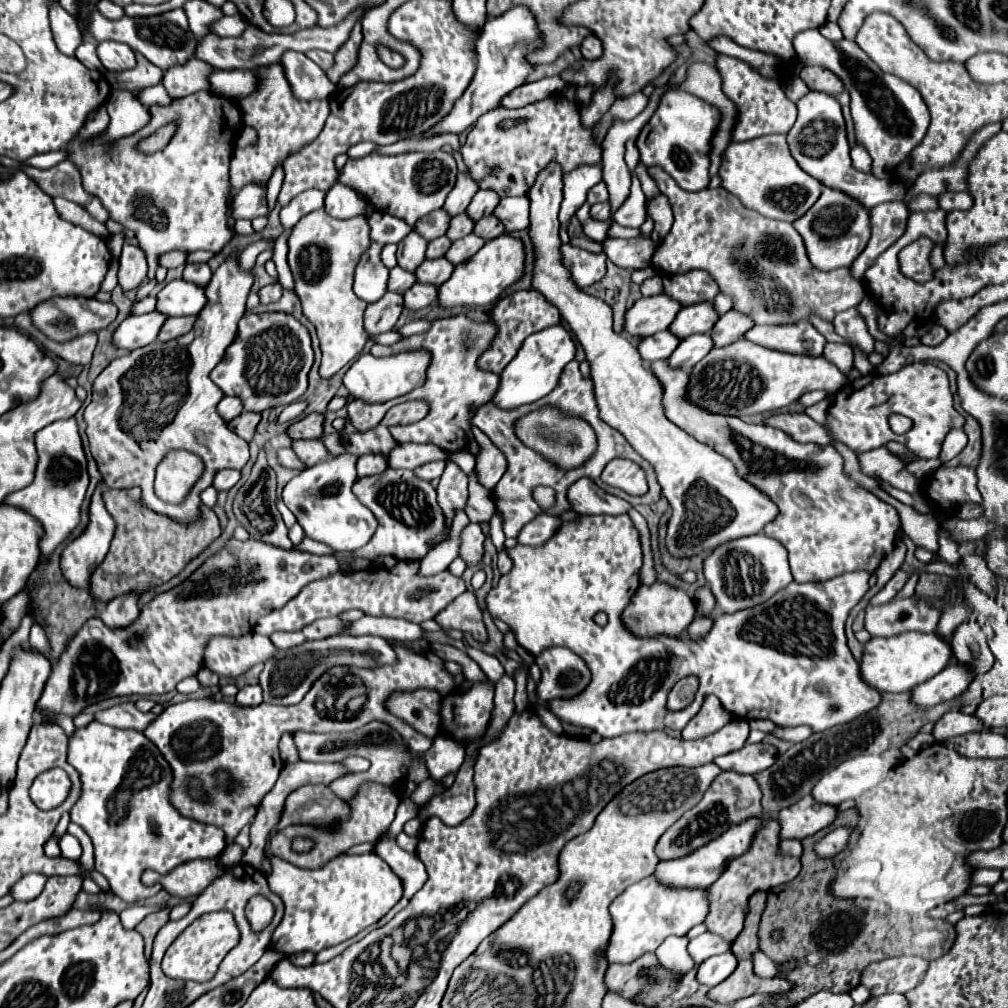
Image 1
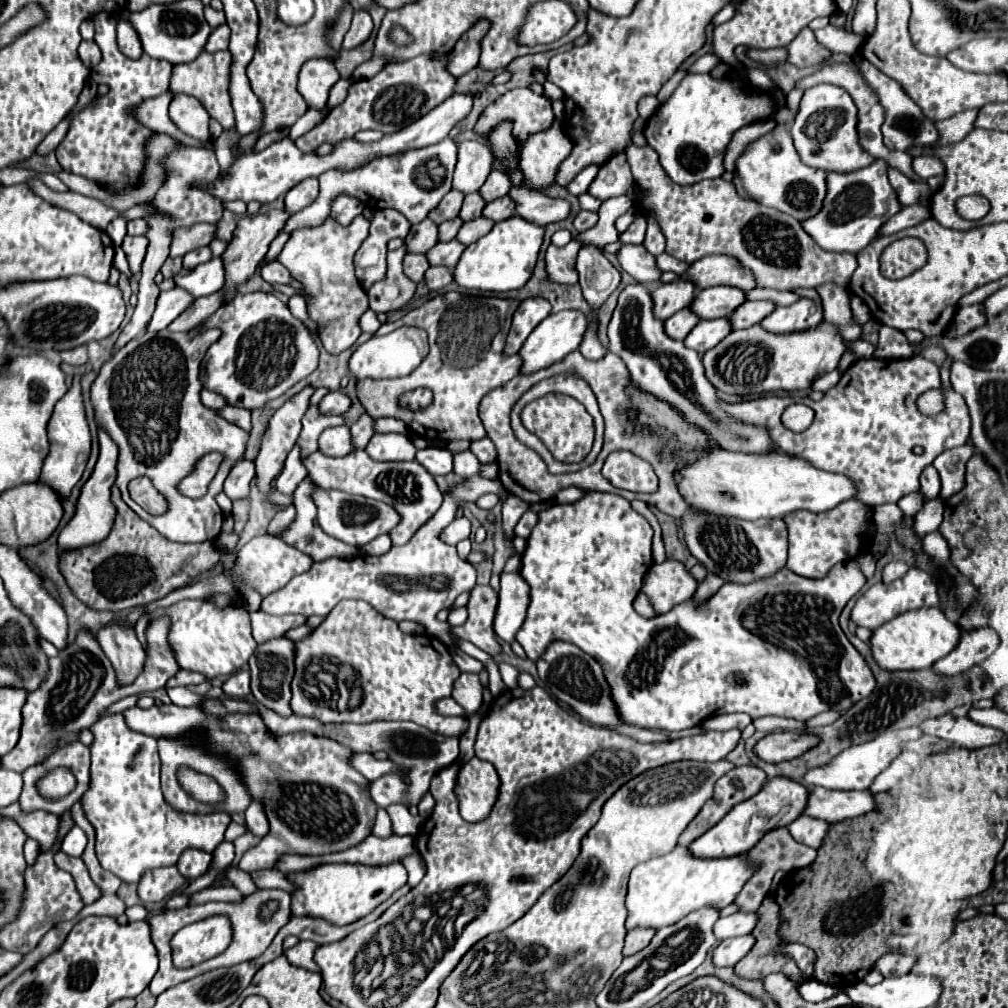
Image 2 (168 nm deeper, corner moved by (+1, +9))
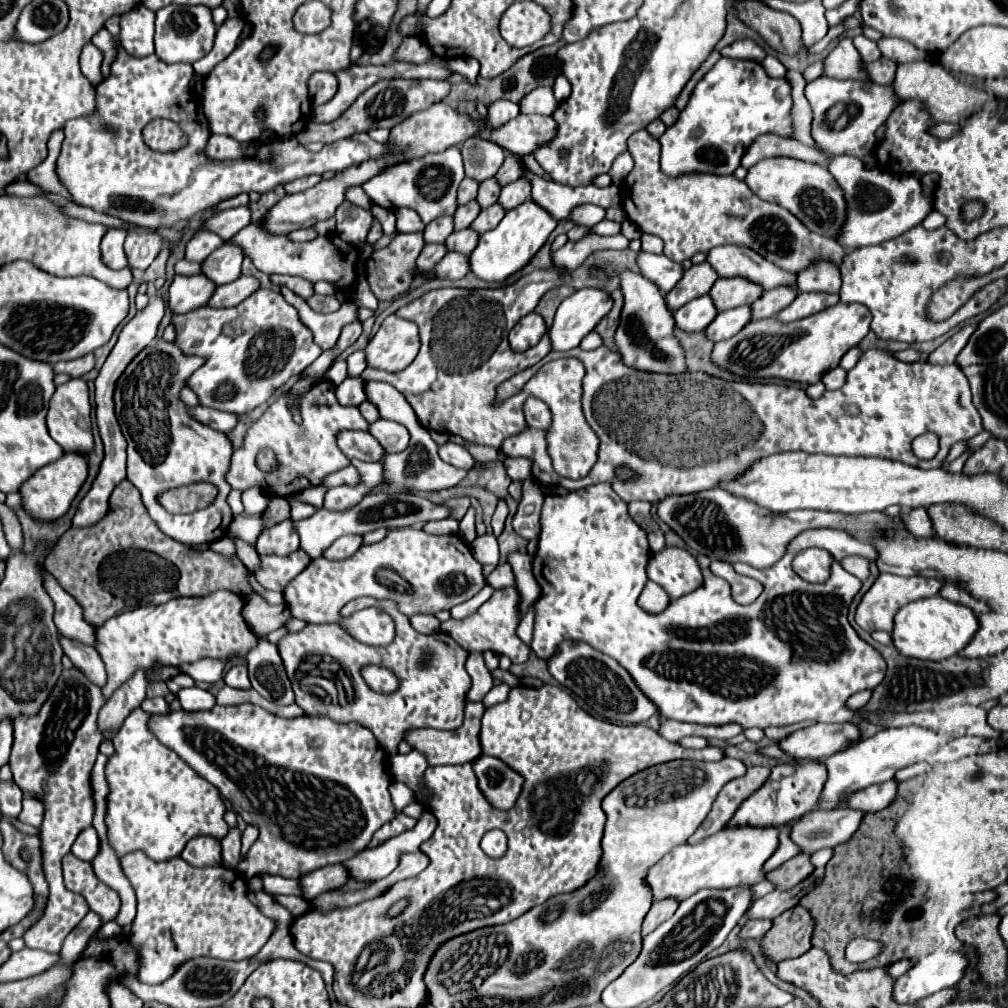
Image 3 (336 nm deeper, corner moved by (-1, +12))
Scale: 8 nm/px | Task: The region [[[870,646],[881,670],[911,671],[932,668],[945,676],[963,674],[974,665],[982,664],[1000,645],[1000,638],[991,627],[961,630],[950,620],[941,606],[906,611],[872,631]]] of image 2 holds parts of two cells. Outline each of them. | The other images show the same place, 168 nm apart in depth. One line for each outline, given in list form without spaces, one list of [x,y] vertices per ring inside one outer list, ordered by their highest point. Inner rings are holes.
[[[941,606],[906,611],[872,632],[870,646],[873,657],[881,670],[887,671],[932,668],[936,661],[956,649],[962,634],[959,625],[948,618],[947,612]]]
[[[991,627],[962,630],[956,649],[932,665],[934,673],[945,676],[963,674],[974,665],[982,664],[1000,645],[1000,638]]]

